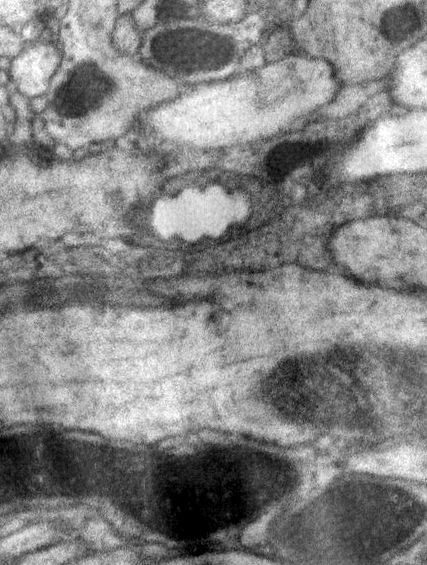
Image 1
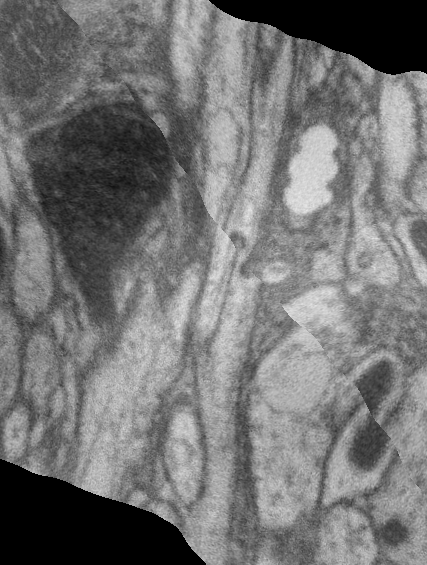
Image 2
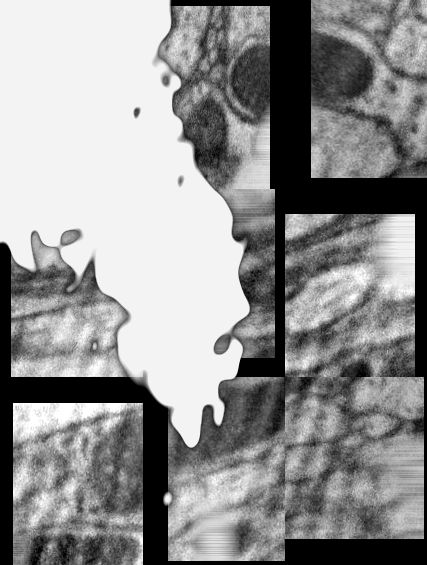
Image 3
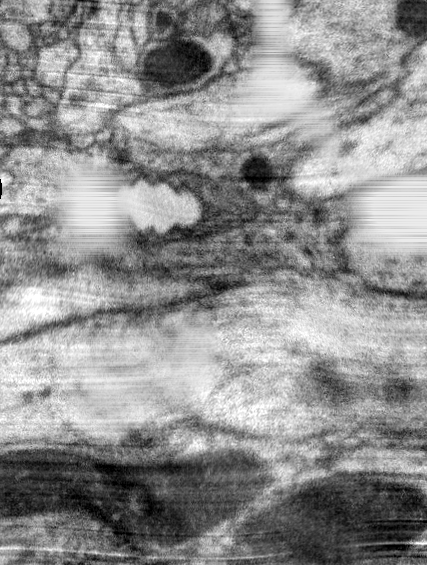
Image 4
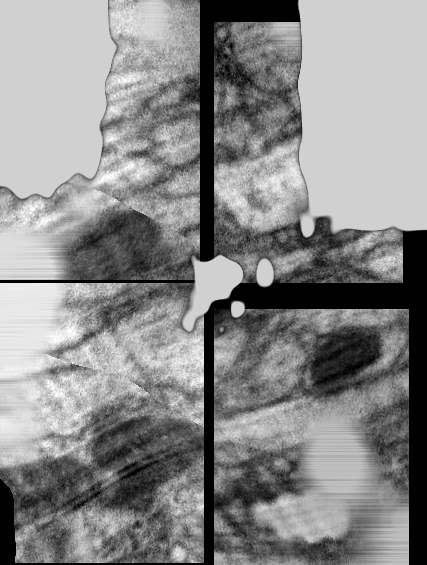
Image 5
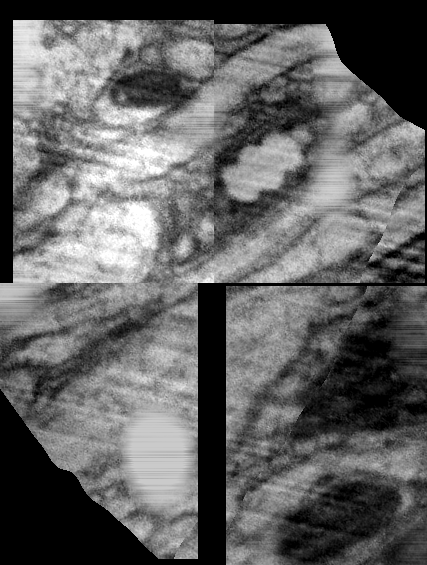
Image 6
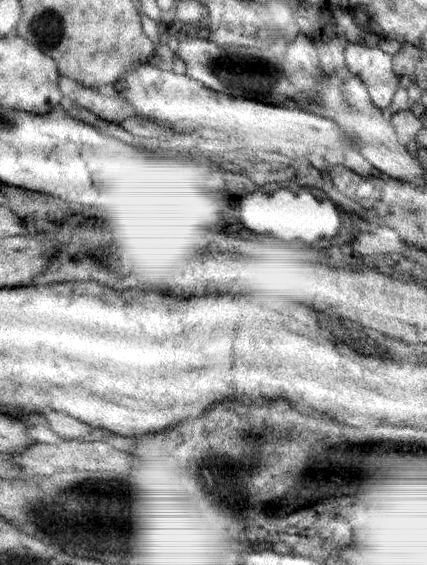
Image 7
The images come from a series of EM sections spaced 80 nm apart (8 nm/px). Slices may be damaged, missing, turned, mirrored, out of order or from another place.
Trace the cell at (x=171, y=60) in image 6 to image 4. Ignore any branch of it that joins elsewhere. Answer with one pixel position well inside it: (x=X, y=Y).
(x=125, y=49)

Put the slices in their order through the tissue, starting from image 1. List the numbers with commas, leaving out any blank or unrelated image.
1, 4, 7, 5, 6, 2, 3

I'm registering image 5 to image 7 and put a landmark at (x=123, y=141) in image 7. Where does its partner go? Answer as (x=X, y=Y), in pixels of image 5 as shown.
(x=261, y=157)

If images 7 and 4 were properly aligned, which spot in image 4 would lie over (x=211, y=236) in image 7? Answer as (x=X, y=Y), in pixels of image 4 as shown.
(x=197, y=240)

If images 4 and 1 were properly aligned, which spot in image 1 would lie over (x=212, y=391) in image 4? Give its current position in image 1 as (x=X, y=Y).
(x=221, y=396)

